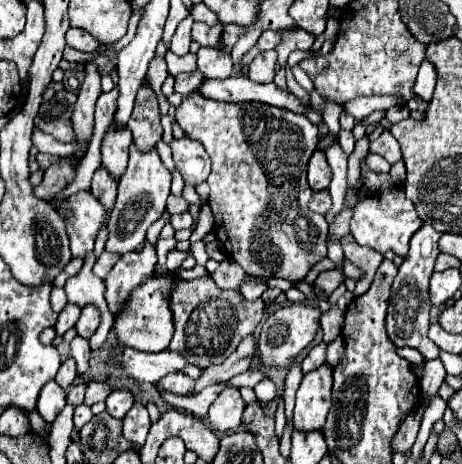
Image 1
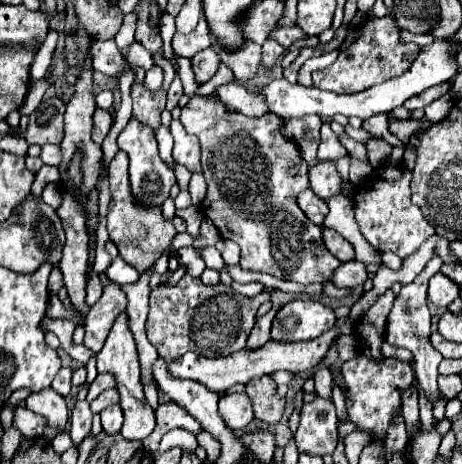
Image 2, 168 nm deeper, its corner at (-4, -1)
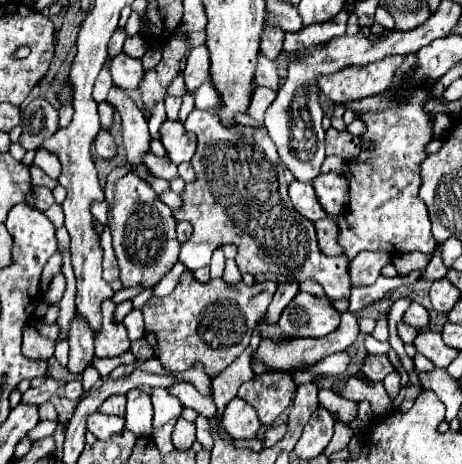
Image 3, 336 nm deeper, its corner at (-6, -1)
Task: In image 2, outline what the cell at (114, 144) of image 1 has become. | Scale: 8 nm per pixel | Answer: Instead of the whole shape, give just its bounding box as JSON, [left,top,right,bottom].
[107,151,177,273]

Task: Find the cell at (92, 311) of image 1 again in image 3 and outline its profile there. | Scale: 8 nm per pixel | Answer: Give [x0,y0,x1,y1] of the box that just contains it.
[95,299,129,357]

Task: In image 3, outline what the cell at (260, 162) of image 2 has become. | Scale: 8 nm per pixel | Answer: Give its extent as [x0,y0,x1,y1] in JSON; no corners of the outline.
[173,109,351,301]

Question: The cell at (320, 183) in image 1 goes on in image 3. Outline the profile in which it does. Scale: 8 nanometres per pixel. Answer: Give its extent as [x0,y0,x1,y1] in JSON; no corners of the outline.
[313,173,347,215]

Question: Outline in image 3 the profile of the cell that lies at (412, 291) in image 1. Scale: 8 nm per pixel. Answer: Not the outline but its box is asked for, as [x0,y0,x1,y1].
[403,303,429,329]

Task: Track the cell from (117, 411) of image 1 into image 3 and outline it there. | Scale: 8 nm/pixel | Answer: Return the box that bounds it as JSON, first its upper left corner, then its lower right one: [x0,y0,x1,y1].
[87,411,125,439]

